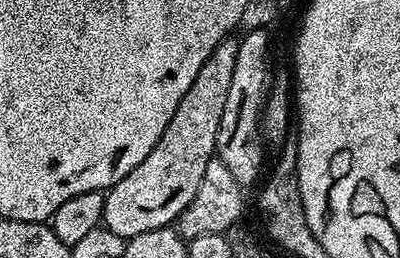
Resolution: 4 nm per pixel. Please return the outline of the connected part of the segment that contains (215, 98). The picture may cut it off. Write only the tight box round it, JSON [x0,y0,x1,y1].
[102,37,239,240]

